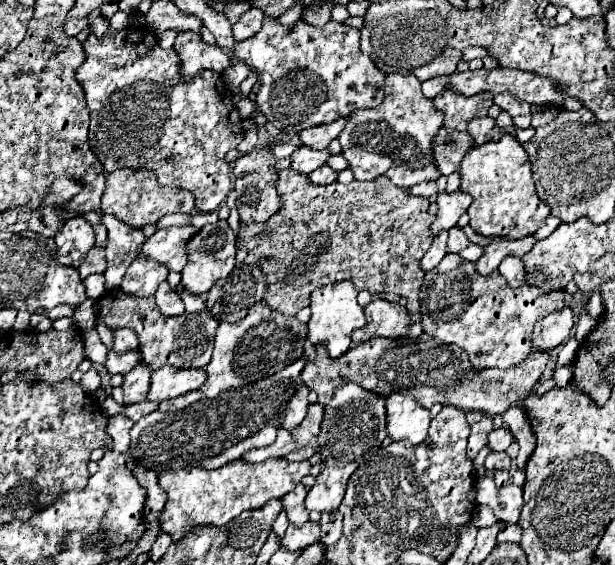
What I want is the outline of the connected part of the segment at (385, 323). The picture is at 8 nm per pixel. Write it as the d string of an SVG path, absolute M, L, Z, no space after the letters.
M374 300L364 308L366 326L352 332L352 346L362 344L370 338L400 338L406 336L410 326L410 314L404 306L388 302L388 300Z

